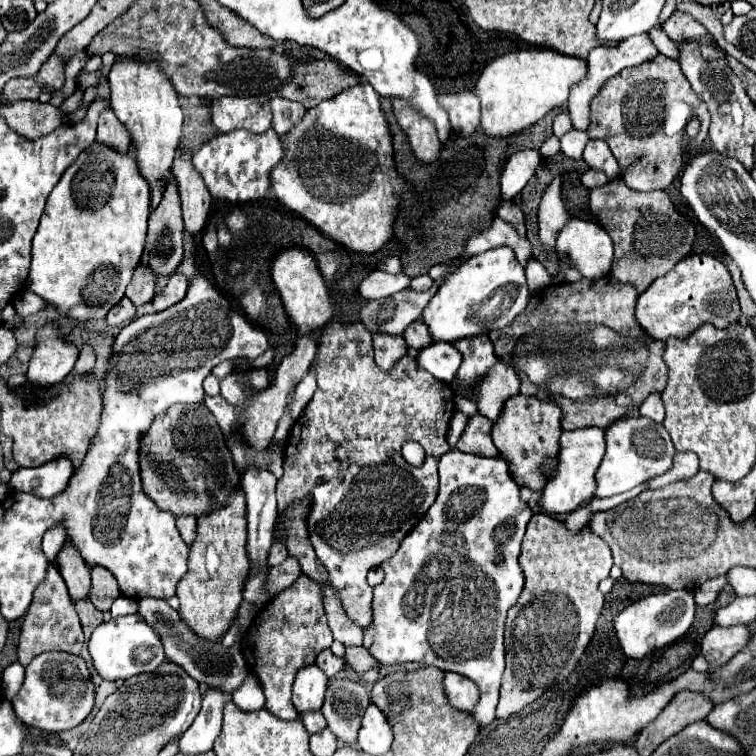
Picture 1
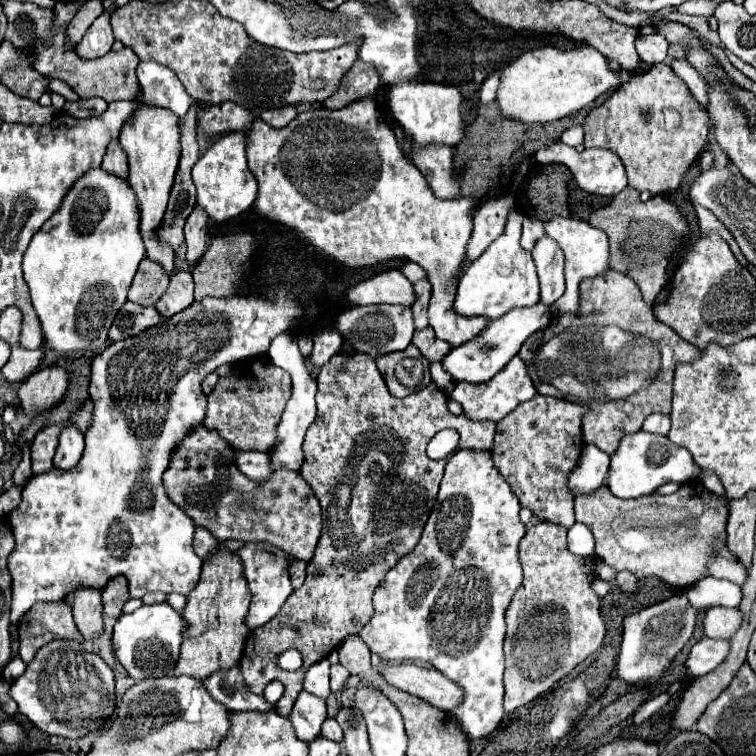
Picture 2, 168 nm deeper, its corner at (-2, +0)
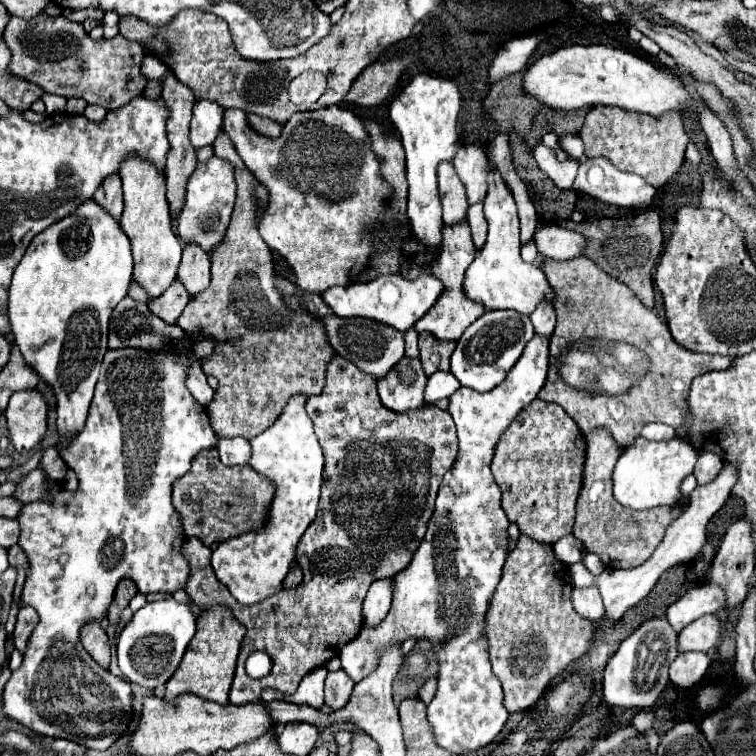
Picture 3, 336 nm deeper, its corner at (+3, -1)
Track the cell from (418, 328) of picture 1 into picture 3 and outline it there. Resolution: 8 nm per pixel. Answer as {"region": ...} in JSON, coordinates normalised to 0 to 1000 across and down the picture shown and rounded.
{"region":[[[558,439],[553,444],[556,479],[574,479],[574,484],[595,484],[595,471],[603,460],[601,450],[579,450],[574,442]]]}

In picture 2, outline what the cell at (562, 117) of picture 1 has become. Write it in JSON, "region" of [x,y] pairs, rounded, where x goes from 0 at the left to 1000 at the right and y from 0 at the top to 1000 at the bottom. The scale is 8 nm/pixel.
{"region":[[[758,165],[758,168],[747,171],[747,173],[742,176],[742,187],[745,187],[747,192],[753,192],[753,194],[761,194],[761,192],[771,189],[771,168],[769,168],[769,165]]]}

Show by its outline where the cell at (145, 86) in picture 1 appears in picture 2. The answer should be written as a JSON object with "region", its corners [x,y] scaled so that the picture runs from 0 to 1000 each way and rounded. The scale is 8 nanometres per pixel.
{"region":[[[189,139],[189,144],[179,144],[179,155],[163,165],[157,189],[171,208],[171,242],[181,255],[184,279],[187,279],[187,311],[194,327],[197,343],[216,351],[216,356],[226,364],[231,353],[231,335],[226,327],[208,319],[208,300],[221,276],[224,253],[229,245],[229,234],[237,216],[237,165],[239,157],[226,144],[205,144],[205,139]]]}

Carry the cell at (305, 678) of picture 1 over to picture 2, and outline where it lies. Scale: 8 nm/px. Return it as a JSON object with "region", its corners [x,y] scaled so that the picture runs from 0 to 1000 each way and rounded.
{"region":[[[403,911],[396,917],[396,922],[388,933],[388,940],[382,946],[393,975],[406,983],[414,980],[417,975],[422,975],[422,964],[425,964],[425,956],[430,954],[430,948],[433,948],[430,927]]]}

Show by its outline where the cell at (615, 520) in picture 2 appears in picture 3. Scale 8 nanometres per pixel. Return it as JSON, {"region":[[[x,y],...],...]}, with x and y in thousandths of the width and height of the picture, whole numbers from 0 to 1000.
{"region":[[[786,566],[775,574],[775,611],[772,611],[772,638],[762,667],[762,693],[759,709],[772,720],[772,725],[799,743],[804,754],[812,751],[839,751],[854,743],[878,712],[881,696],[899,680],[897,672],[860,672],[860,675],[833,675],[817,667],[810,656],[810,616],[815,616],[823,603],[823,590],[807,579],[802,566]]]}

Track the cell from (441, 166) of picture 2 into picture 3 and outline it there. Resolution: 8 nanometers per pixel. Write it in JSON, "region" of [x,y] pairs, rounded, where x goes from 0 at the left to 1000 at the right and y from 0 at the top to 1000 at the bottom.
{"region":[[[585,214],[579,220],[579,246],[587,275],[587,296],[601,299],[614,294],[619,286],[619,262],[598,214]]]}

